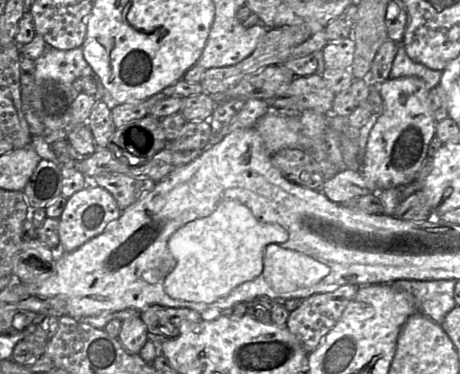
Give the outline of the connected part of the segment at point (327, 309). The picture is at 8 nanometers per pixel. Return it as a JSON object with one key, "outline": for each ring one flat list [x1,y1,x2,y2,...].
{"outline":[[344,285,334,291,311,295,290,312,285,325,307,354,313,352,336,325,358,289,359,286]]}

